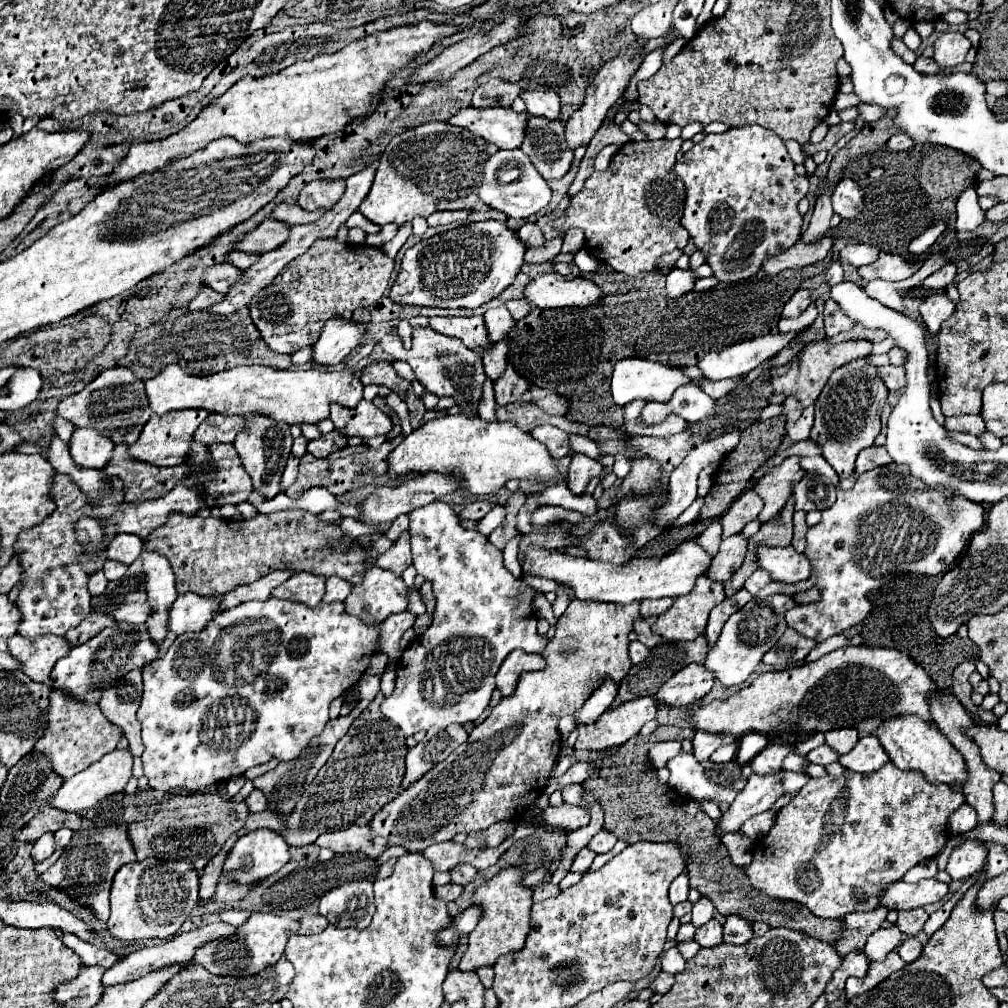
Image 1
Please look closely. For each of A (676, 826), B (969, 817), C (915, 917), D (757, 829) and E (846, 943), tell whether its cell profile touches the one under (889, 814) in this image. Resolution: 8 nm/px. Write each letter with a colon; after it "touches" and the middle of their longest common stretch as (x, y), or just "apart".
A: touches (786, 899)
B: touches (950, 816)
C: apart
D: touches (770, 828)
E: touches (858, 912)

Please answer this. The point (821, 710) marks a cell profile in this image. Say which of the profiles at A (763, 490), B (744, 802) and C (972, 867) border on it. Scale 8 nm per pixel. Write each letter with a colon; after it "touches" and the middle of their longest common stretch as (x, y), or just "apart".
A: apart
B: apart
C: apart

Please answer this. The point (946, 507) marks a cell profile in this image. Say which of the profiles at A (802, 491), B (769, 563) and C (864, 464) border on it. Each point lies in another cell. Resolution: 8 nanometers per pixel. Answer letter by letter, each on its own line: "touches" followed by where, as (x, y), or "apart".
A: touches (833, 503)
B: touches (809, 560)
C: touches (876, 467)

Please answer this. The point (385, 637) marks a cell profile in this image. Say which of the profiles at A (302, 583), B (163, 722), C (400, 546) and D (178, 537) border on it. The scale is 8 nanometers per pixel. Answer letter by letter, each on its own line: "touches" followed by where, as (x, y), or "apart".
A: apart
B: touches (378, 637)
C: apart
D: apart

